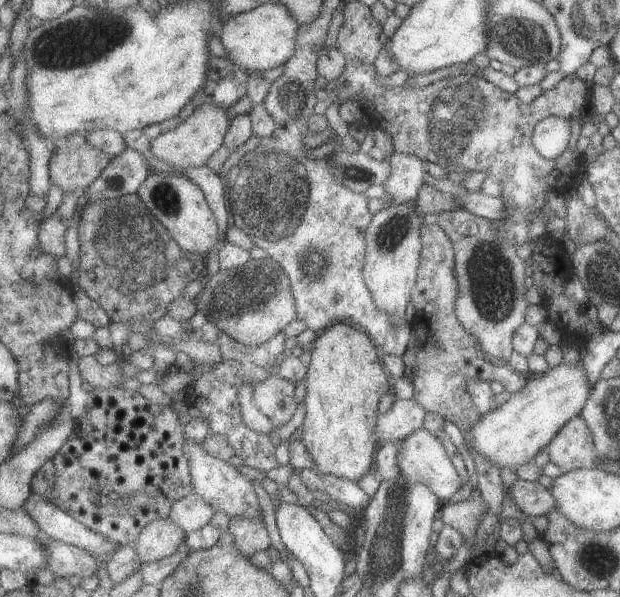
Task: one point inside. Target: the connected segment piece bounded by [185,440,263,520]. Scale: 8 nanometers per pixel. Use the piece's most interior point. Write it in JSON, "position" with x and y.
{"position":[219,483]}

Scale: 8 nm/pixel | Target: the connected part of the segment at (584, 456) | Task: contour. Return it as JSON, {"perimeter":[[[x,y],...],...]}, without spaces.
{"perimeter":[[[580,415],[571,418],[547,448],[548,460],[563,472],[596,466],[591,432]]]}

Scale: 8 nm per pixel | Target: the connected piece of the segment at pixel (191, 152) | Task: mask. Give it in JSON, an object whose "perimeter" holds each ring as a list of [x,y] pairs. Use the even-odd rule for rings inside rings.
{"perimeter":[[[205,103],[196,107],[191,115],[178,127],[163,133],[162,135],[151,134],[151,152],[167,164],[171,164],[177,170],[187,170],[187,168],[201,168],[209,162],[209,158],[224,146],[227,132],[231,128],[232,120],[227,114],[226,108],[220,105]]]}

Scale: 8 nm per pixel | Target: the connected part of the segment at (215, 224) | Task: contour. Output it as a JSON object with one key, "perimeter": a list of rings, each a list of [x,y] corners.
{"perimeter":[[[152,173],[139,188],[143,202],[151,212],[169,229],[177,244],[185,252],[207,256],[219,242],[219,222],[207,202],[204,190],[189,177],[168,173]]]}

